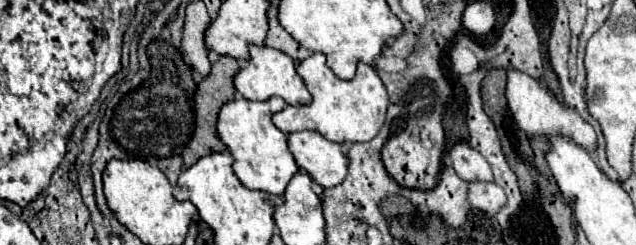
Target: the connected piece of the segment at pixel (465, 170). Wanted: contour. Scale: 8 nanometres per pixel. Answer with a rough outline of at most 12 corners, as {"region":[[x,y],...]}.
{"region":[[467,142],[449,150],[453,168],[465,182],[493,180],[483,154]]}

